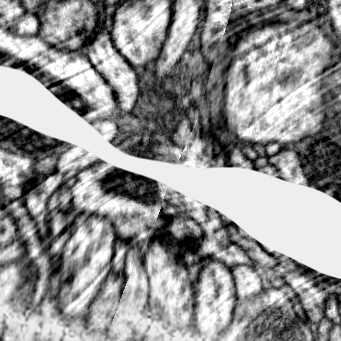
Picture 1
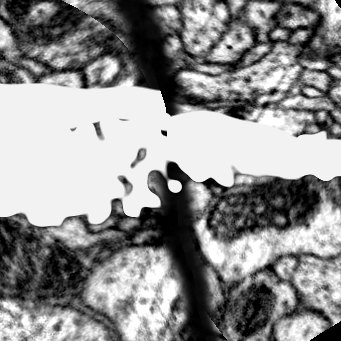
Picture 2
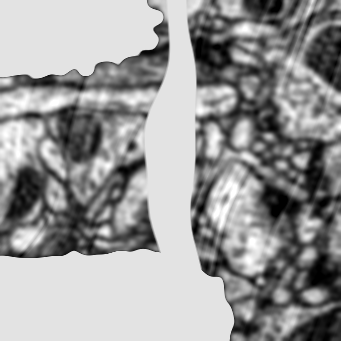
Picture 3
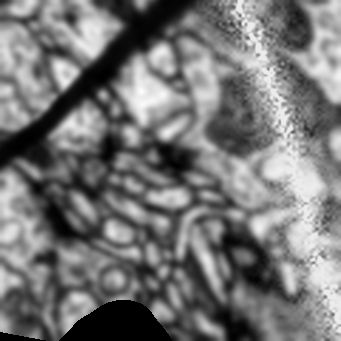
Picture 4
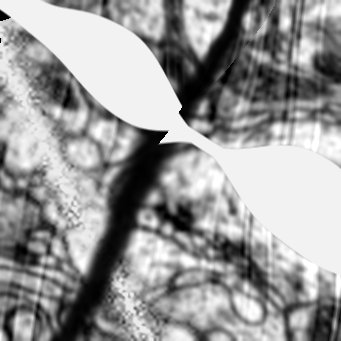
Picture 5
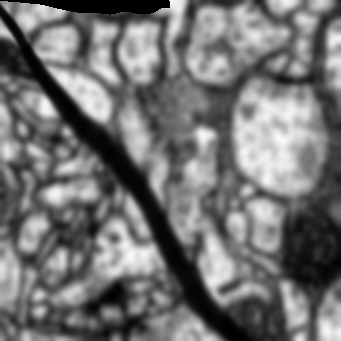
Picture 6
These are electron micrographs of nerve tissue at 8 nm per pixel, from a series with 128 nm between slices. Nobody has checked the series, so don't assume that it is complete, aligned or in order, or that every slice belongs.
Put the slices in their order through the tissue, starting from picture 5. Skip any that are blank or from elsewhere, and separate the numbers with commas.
5, 4, 3, 6, 1, 2

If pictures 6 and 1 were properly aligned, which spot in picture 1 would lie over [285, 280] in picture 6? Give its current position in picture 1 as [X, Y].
[302, 275]

